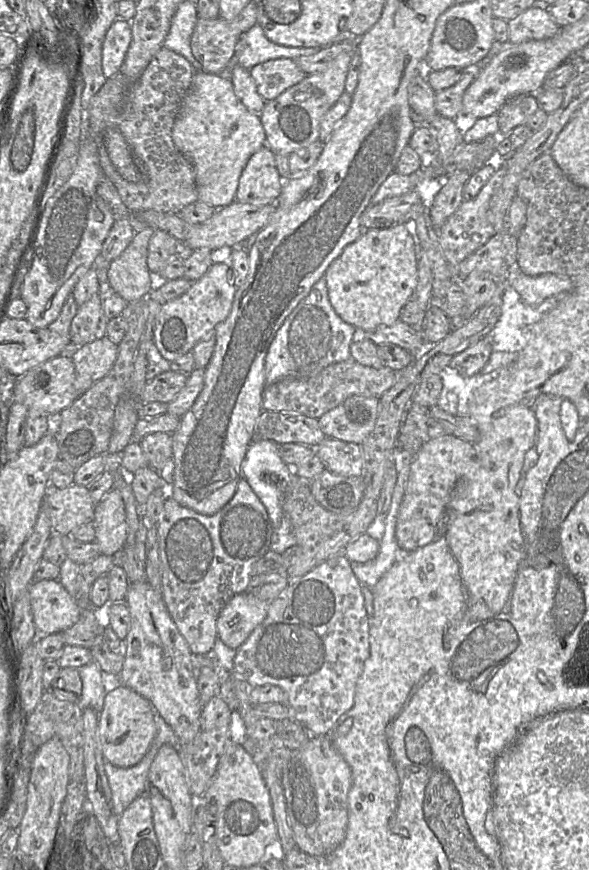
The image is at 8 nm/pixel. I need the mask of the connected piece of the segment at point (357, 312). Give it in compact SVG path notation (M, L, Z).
M411 223L399 224L380 230L366 230L354 242L347 245L323 276L328 298L335 313L344 322L366 334L380 325L392 325L399 320L401 308L413 297L417 285L417 261L415 237Z

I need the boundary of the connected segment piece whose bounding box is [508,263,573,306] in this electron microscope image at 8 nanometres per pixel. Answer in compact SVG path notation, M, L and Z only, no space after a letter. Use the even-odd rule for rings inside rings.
M517 263L509 268L508 274L509 285L517 291L521 300L530 306L538 306L549 298L561 296L573 287L569 277L552 273L528 276L520 270Z

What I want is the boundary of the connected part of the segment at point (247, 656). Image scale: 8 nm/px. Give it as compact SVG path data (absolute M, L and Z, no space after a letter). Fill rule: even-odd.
M338 554L290 582L269 603L264 620L237 649L233 673L252 688L265 685L281 688L291 718L310 736L325 736L353 704L356 684L369 655L368 631L369 620L364 609L361 585L352 572L350 562Z

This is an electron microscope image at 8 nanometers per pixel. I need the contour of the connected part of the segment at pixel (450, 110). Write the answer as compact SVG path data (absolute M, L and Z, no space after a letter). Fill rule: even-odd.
M477 66L463 70L464 75L459 82L435 94L437 114L447 119L454 120L459 116L463 108L462 100L464 93L481 71Z

